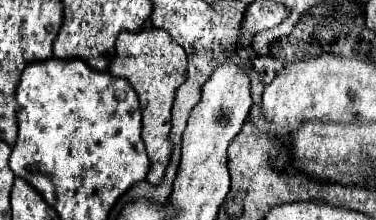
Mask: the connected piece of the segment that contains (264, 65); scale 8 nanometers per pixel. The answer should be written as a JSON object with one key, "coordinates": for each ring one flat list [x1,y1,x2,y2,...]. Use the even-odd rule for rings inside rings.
{"coordinates":[[257,56,257,58,253,60,253,68,261,74,261,78,263,78,265,84,269,84,283,66,285,66,283,60,273,58,273,56]]}

